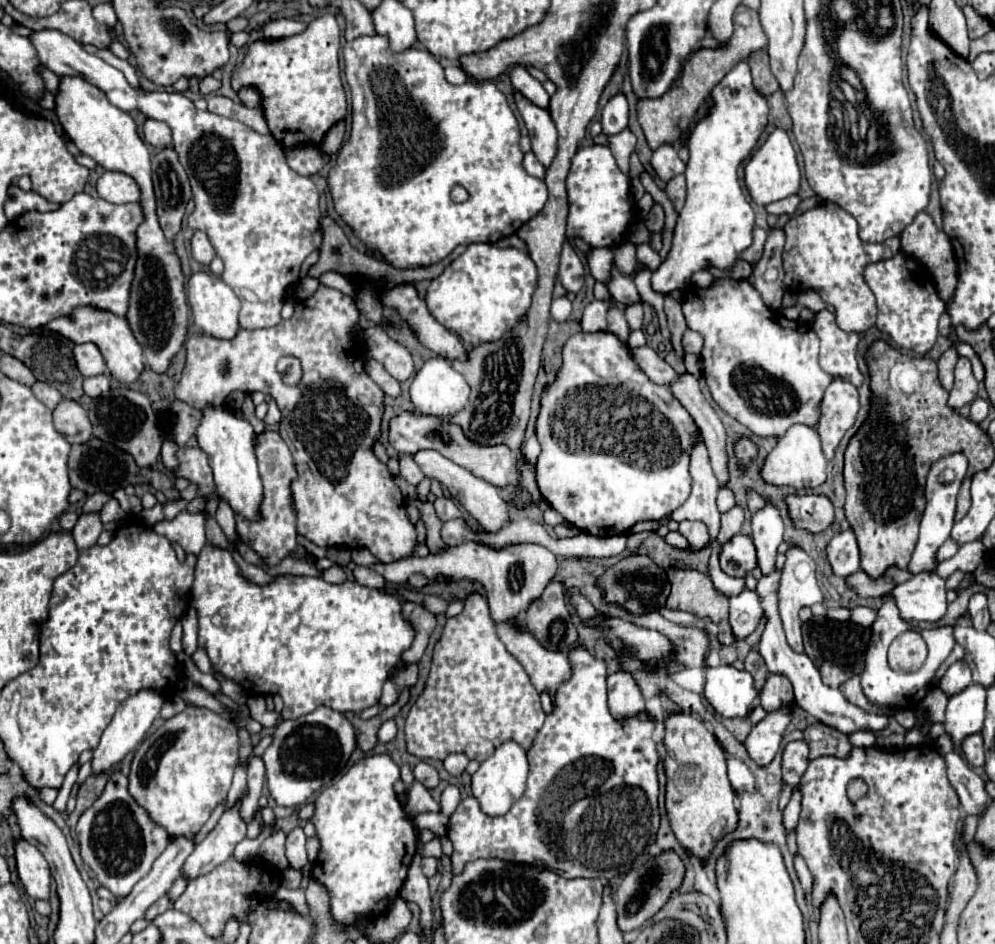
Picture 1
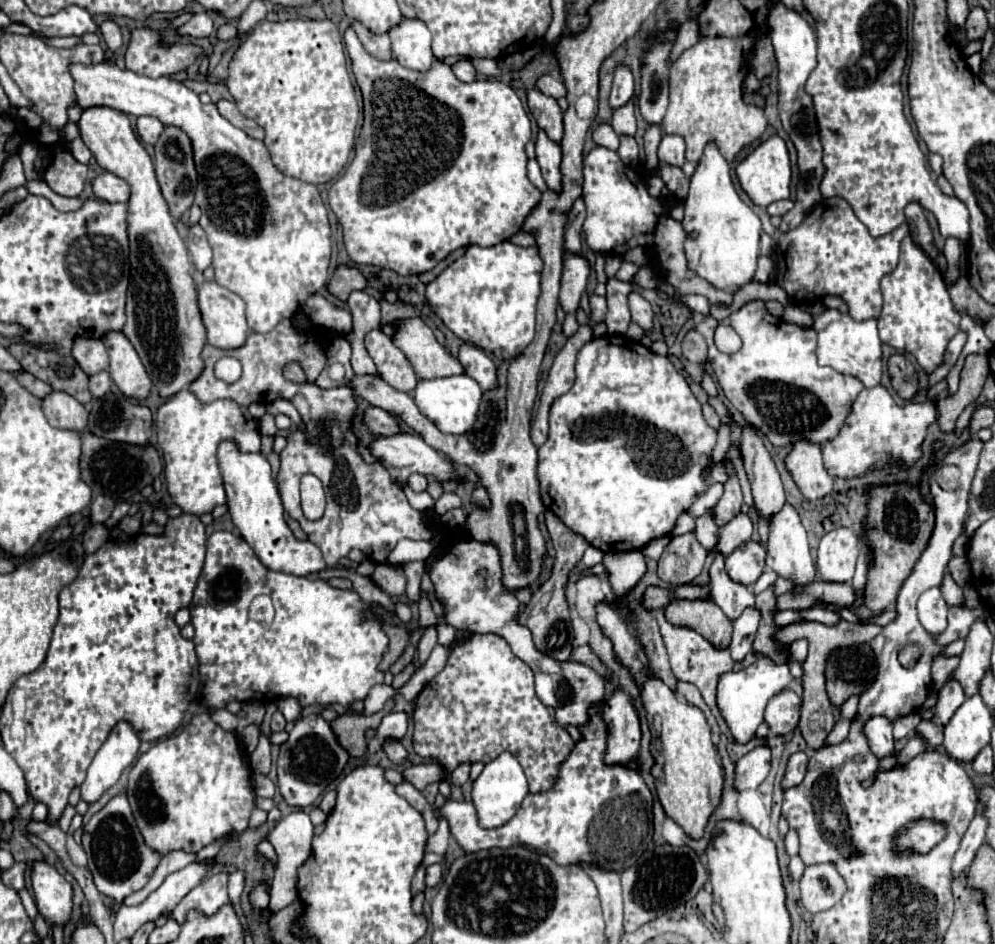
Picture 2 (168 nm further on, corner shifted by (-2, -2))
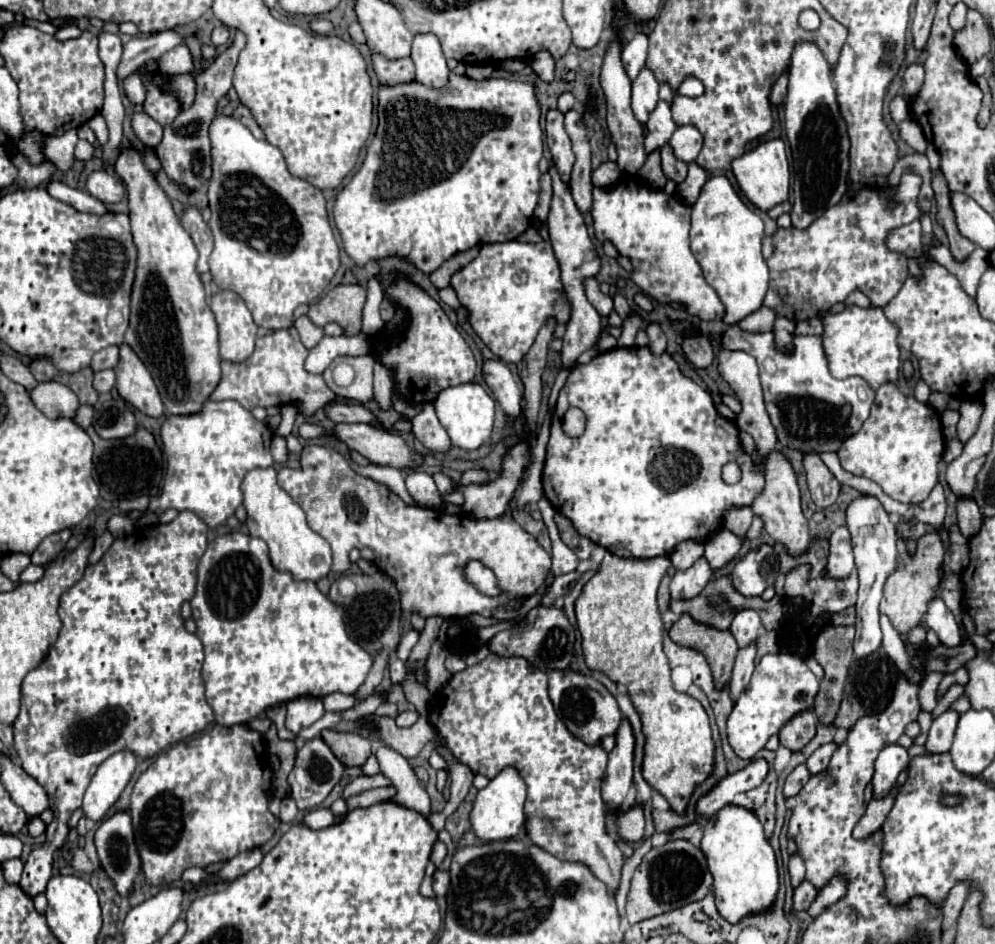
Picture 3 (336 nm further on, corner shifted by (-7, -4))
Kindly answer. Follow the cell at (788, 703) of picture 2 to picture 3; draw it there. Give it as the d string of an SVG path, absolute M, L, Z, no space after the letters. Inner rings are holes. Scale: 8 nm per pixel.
M806 710L804 714L798 714L796 718L792 718L792 722L788 722L788 726L784 726L784 730L780 730L780 744L792 752L802 750L816 734L816 724L818 718L812 710Z

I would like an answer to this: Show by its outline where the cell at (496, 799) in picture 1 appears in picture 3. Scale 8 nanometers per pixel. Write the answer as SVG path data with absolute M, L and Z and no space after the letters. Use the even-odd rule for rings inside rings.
M504 768L496 778L490 780L490 784L486 788L482 788L476 794L476 800L474 800L474 806L470 812L472 832L484 842L508 840L508 838L522 834L524 820L526 820L524 800L526 800L526 786L524 786L524 780L520 778L518 770Z

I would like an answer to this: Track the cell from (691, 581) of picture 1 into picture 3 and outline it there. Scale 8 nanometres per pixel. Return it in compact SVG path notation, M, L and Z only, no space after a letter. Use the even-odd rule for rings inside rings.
M684 614L670 628L668 636L672 638L672 642L676 642L680 646L688 646L688 648L702 652L710 664L710 670L714 676L714 686L718 690L728 686L732 666L734 666L734 660L738 654L736 640L732 638L732 634L728 630L720 632L720 630L712 630L708 626L700 626L698 622L692 622L692 618L688 618Z

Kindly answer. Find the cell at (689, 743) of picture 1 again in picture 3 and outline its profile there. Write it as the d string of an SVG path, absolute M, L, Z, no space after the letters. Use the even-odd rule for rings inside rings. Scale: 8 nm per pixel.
M606 552L600 570L584 584L582 594L578 596L574 608L578 618L578 628L582 634L582 650L586 658L586 666L590 670L598 670L606 674L616 684L622 684L628 690L628 696L642 720L642 734L646 738L644 744L644 762L642 762L642 776L644 780L656 788L676 812L684 812L686 804L692 796L692 790L698 782L706 780L714 766L714 742L708 724L708 716L702 704L688 694L680 694L674 690L670 680L670 666L668 658L662 652L662 636L664 624L658 612L656 592L658 586L670 568L670 556L656 556L656 558L618 558Z

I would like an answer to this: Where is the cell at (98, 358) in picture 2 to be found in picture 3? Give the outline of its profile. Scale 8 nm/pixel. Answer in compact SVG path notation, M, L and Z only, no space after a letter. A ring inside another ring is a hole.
M118 346L102 348L102 350L98 350L98 352L92 356L92 370L94 370L94 372L106 370L106 368L114 368L116 364L118 364Z

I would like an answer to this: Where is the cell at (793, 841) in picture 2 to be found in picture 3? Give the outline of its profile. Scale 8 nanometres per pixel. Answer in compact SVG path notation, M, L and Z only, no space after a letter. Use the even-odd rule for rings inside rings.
M794 854L794 856L790 858L788 870L790 870L790 882L792 882L792 886L796 888L796 886L804 880L804 862L802 862L802 858L800 858L798 854Z

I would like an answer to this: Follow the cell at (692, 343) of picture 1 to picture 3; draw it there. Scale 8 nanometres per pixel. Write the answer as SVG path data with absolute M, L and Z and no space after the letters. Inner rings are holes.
M688 336L682 344L682 350L696 368L708 368L714 360L714 350L706 336Z

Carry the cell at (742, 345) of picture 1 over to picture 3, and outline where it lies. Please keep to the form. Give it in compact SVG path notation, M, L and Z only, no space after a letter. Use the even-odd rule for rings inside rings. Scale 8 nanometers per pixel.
M736 324L730 326L722 336L722 348L744 350L756 358L760 366L766 408L782 446L796 448L804 454L838 450L842 442L856 434L870 416L870 406L876 392L858 376L836 380L828 370L820 336L796 336L794 346L794 354L784 356L774 348L772 332L750 334ZM768 362L772 362L776 370L770 372L766 366Z

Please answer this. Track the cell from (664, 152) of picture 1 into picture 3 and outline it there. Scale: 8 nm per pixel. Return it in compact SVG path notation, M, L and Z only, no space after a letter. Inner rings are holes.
M680 126L670 138L670 146L682 162L694 162L702 150L702 134L696 126Z

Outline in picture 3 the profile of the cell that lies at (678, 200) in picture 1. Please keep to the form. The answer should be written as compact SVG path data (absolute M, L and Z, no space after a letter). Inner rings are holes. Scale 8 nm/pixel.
M664 144L664 146L660 148L660 154L662 154L662 170L664 170L664 174L666 174L670 180L674 180L676 184L684 182L688 164L682 162L682 160L678 160L678 158L672 154L672 148L670 148L668 144Z

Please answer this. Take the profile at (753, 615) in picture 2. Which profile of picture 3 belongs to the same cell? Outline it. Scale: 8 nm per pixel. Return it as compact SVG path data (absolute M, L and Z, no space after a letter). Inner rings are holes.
M756 644L738 652L734 672L732 672L732 680L730 680L730 698L732 698L732 702L738 700L738 696L742 694L742 690L750 682L750 676L752 676L752 670L754 670L754 656L756 656Z

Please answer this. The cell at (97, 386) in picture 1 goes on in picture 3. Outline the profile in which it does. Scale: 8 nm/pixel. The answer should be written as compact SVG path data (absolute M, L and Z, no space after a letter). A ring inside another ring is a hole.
M100 370L94 372L94 388L96 392L110 392L116 384L116 376L114 370Z

